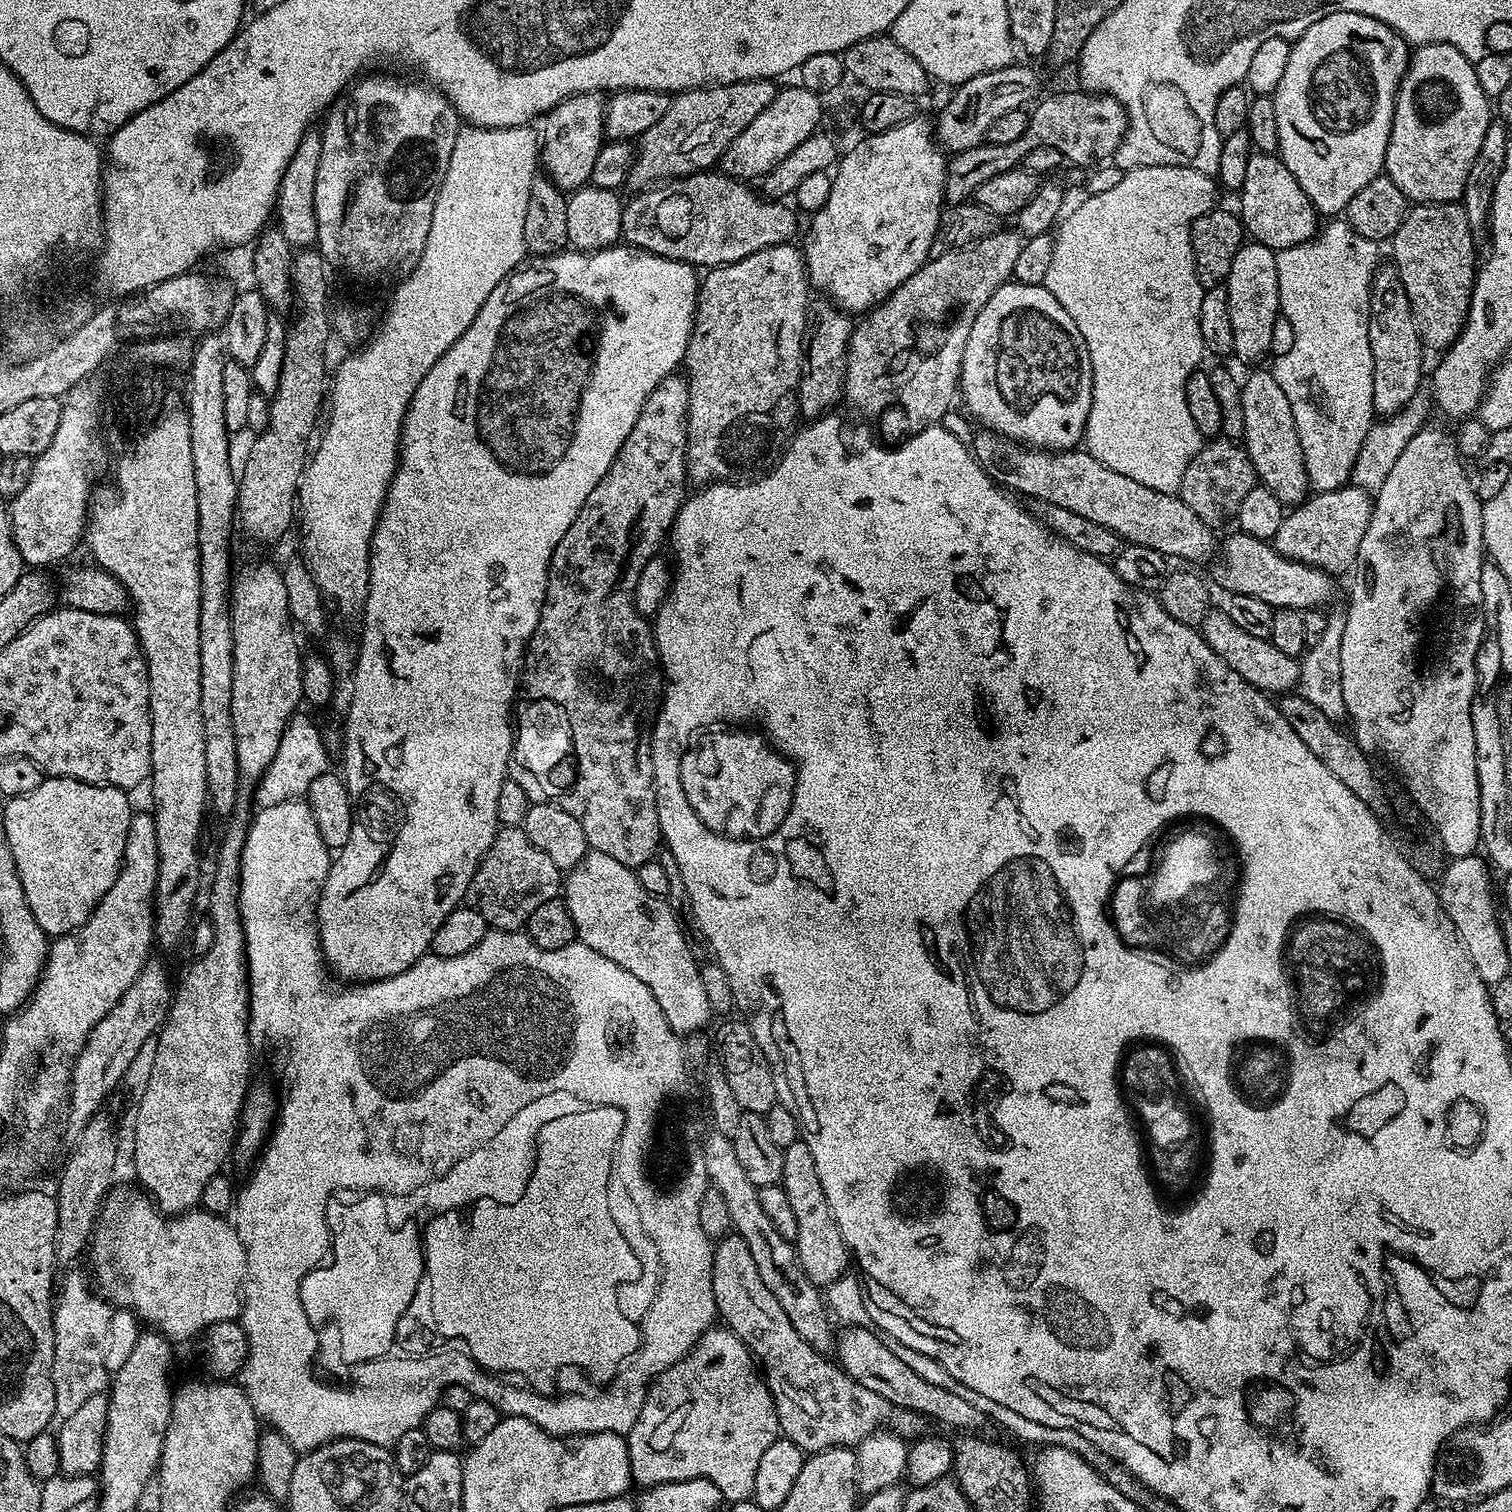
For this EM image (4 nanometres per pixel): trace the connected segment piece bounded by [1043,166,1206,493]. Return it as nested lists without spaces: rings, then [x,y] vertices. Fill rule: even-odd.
[[[1156,166],[1127,169],[1118,186],[1105,190],[1102,194],[1084,198],[1070,212],[1059,221],[1055,229],[1054,258],[1050,258],[1050,271],[1046,274],[1043,285],[1050,290],[1050,294],[1054,294],[1054,298],[1058,298],[1058,302],[1062,302],[1062,310],[1066,310],[1070,318],[1074,318],[1078,334],[1082,334],[1086,350],[1090,350],[1092,401],[1083,447],[1095,460],[1110,466],[1110,470],[1118,470],[1118,474],[1126,474],[1126,478],[1134,478],[1134,482],[1142,482],[1142,486],[1150,486],[1159,492],[1175,493],[1182,482],[1182,474],[1186,474],[1186,466],[1190,466],[1202,447],[1200,431],[1198,426],[1194,426],[1190,406],[1186,406],[1186,382],[1201,367],[1200,359],[1206,356],[1206,349],[1202,342],[1202,330],[1198,330],[1198,312],[1184,312],[1190,302],[1190,288],[1164,288],[1164,252],[1160,252],[1160,260],[1156,260]]]

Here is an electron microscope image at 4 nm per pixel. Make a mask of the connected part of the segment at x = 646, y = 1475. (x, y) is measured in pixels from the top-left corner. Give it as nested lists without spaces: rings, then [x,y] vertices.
[[[711,1326],[674,1366],[649,1384],[637,1421],[627,1432],[628,1457],[633,1481],[645,1489],[658,1484],[677,1484],[687,1480],[709,1480],[718,1486],[725,1501],[751,1497],[754,1474],[762,1453],[781,1435],[776,1403],[752,1351],[726,1326]]]

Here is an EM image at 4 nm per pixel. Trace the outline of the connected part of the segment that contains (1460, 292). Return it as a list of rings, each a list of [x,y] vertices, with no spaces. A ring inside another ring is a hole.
[[[1460,202],[1409,207],[1402,226],[1398,226],[1392,235],[1390,260],[1396,265],[1402,286],[1406,286],[1406,298],[1410,298],[1414,326],[1418,326],[1420,340],[1429,353],[1440,354],[1447,350],[1468,321],[1478,267],[1476,244],[1472,236],[1474,230]]]

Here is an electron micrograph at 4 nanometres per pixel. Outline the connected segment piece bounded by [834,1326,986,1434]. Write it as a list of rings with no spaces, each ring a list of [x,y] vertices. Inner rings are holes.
[[[844,1326],[841,1329],[834,1336],[835,1359],[846,1375],[866,1386],[866,1390],[874,1390],[878,1398],[886,1398],[886,1402],[893,1404],[895,1409],[915,1412],[922,1418],[930,1416],[948,1428],[961,1428],[964,1434],[979,1433],[980,1427],[986,1424],[982,1410],[950,1394],[950,1390],[942,1390],[942,1386],[930,1386],[930,1382],[918,1378],[918,1374],[914,1374],[914,1370],[910,1370],[910,1366],[906,1366],[906,1362],[902,1362],[902,1358],[898,1358],[898,1354],[894,1354],[894,1350],[890,1350],[888,1343],[871,1327]]]

